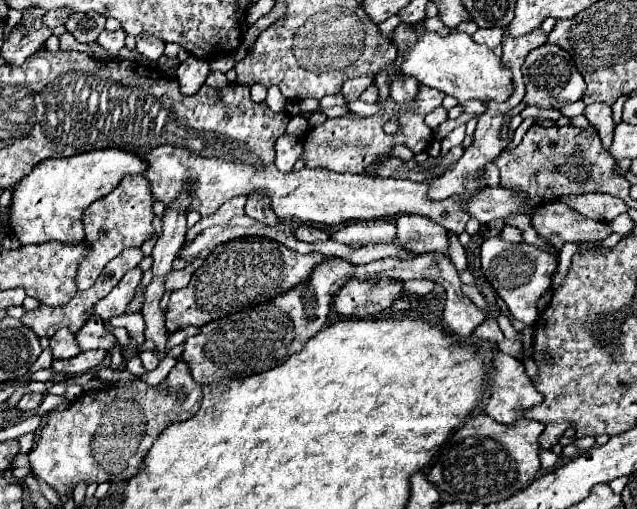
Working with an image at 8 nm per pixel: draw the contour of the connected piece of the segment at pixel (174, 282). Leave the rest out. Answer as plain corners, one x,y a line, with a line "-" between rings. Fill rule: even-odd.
203,257
191,261
191,263
189,263
185,269
181,269
181,271
171,271
171,275
167,275
167,279
165,279
165,289
167,289
167,291
175,291
175,289
185,287
185,285
189,283
193,271
199,269
201,265
203,265

